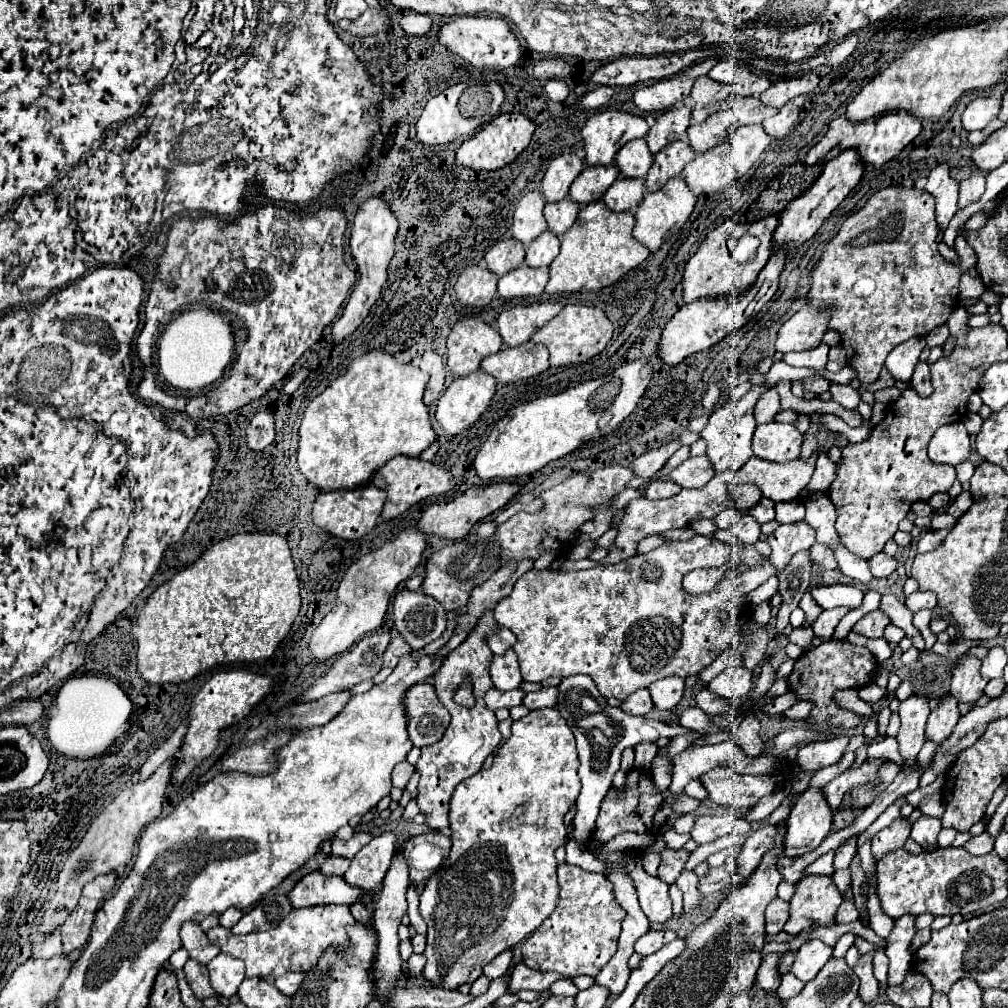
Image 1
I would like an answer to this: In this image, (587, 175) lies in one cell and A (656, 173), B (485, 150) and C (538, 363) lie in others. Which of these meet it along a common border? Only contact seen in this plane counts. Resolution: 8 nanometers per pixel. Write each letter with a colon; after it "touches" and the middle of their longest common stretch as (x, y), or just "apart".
A: apart
B: apart
C: apart

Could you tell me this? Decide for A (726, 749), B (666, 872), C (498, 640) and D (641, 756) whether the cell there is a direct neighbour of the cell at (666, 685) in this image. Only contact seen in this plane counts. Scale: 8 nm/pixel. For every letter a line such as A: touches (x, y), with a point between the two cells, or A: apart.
A: apart
B: apart
C: apart
D: apart

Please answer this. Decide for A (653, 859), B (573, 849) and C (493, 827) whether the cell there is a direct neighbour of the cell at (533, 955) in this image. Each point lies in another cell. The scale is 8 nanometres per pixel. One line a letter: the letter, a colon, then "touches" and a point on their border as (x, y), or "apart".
A: apart
B: touches (585, 869)
C: touches (554, 906)

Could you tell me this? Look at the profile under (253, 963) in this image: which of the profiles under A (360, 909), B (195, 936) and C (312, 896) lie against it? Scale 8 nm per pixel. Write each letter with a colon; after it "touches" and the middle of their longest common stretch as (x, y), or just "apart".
A: touches (353, 915)
B: touches (212, 941)
C: touches (322, 904)

